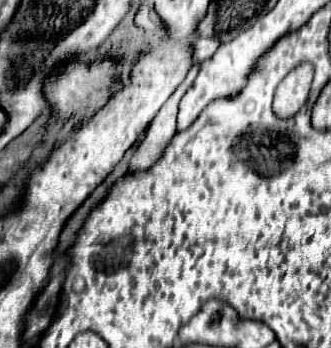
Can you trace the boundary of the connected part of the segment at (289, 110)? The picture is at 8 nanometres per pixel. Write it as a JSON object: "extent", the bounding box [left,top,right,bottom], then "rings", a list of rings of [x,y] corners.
{"extent":[274,63,314,117],"rings":[[[302,63],[282,79],[274,95],[274,113],[278,117],[290,117],[306,103],[310,93],[312,73],[314,73],[312,65]]]}

